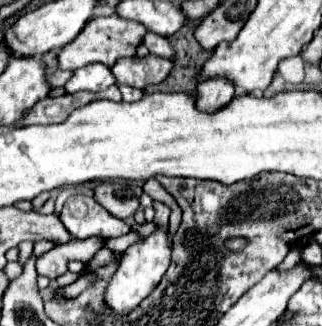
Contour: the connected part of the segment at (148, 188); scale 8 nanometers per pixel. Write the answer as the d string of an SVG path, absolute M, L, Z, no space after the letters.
M149 178L149 180L143 184L143 192L147 192L153 200L159 200L159 202L165 202L167 206L171 206L173 212L179 212L179 206L177 206L177 202L173 200L173 196L167 194L165 188L163 188L155 178Z

